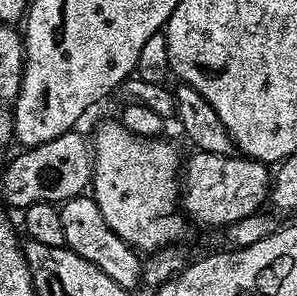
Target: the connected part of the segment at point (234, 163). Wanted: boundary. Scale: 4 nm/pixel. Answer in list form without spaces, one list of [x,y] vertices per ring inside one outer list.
[[[196,151],[187,156],[182,167],[182,211],[189,220],[201,223],[207,229],[223,229],[234,221],[242,221],[242,217],[250,217],[261,210],[263,203],[270,199],[270,167],[257,159],[249,159],[239,153],[219,155]]]

